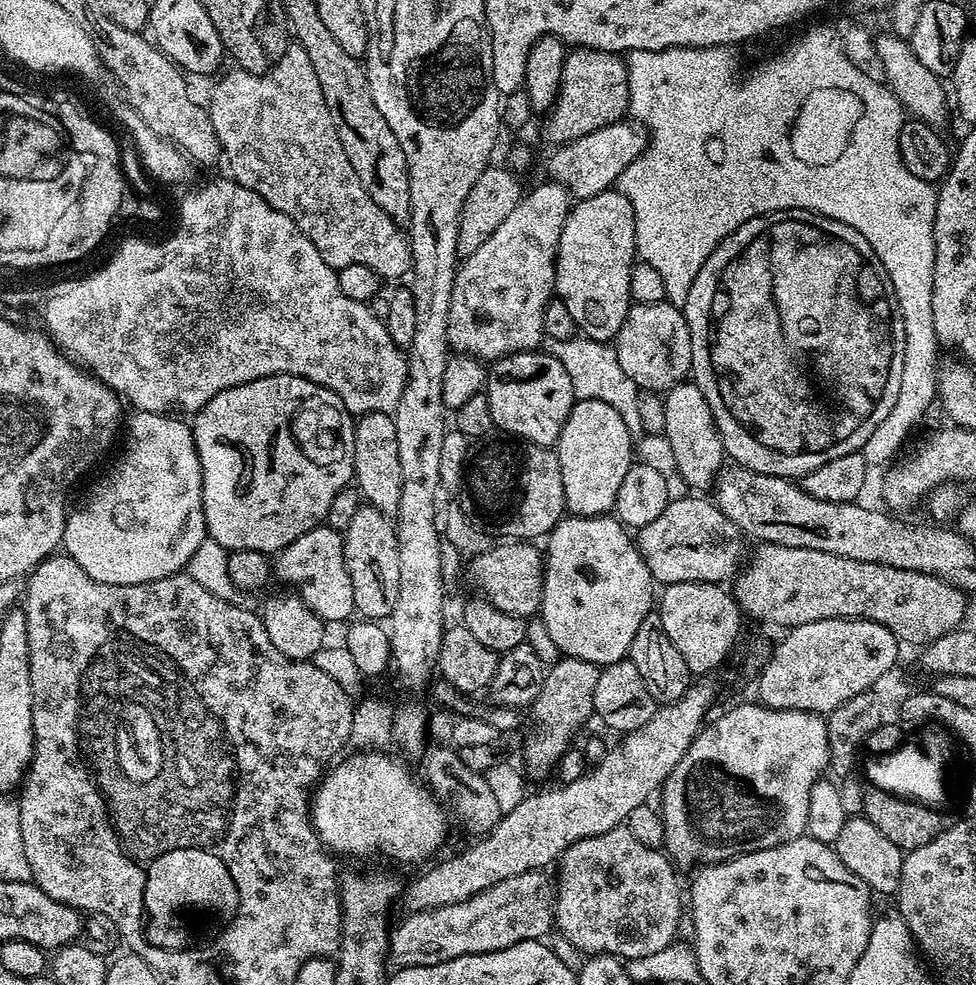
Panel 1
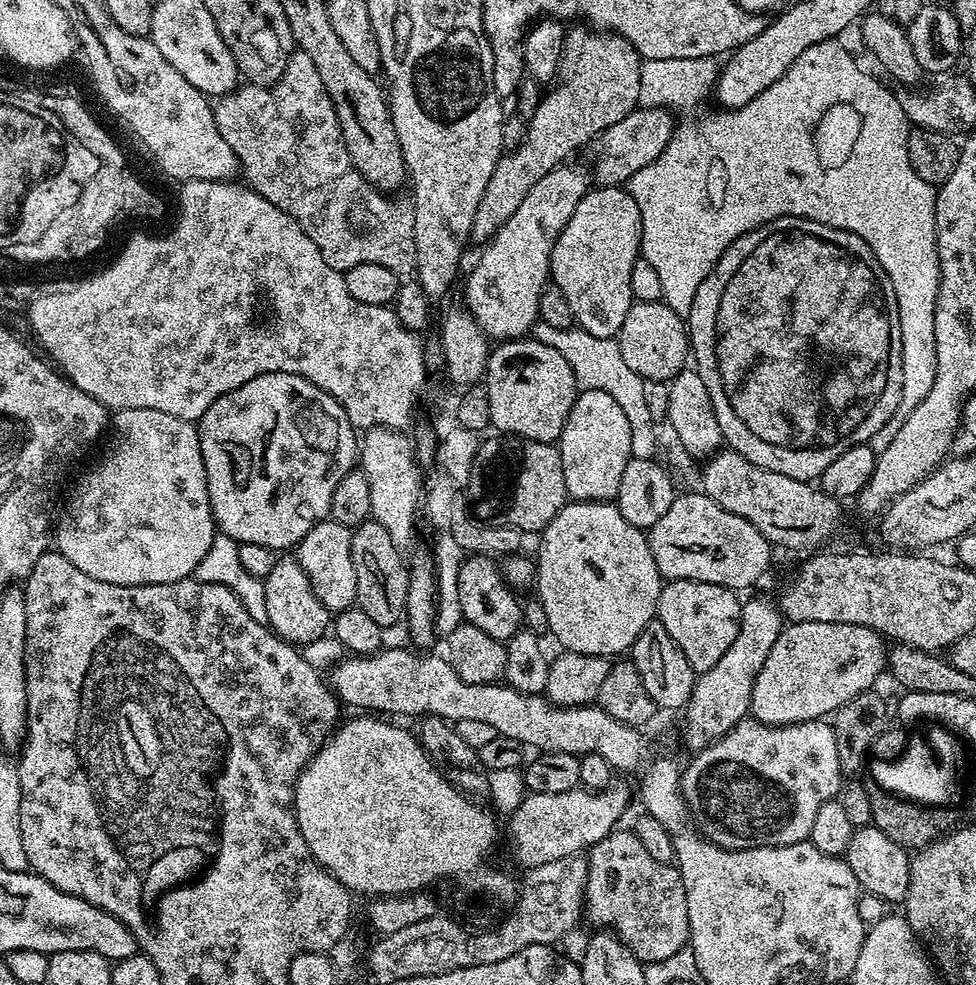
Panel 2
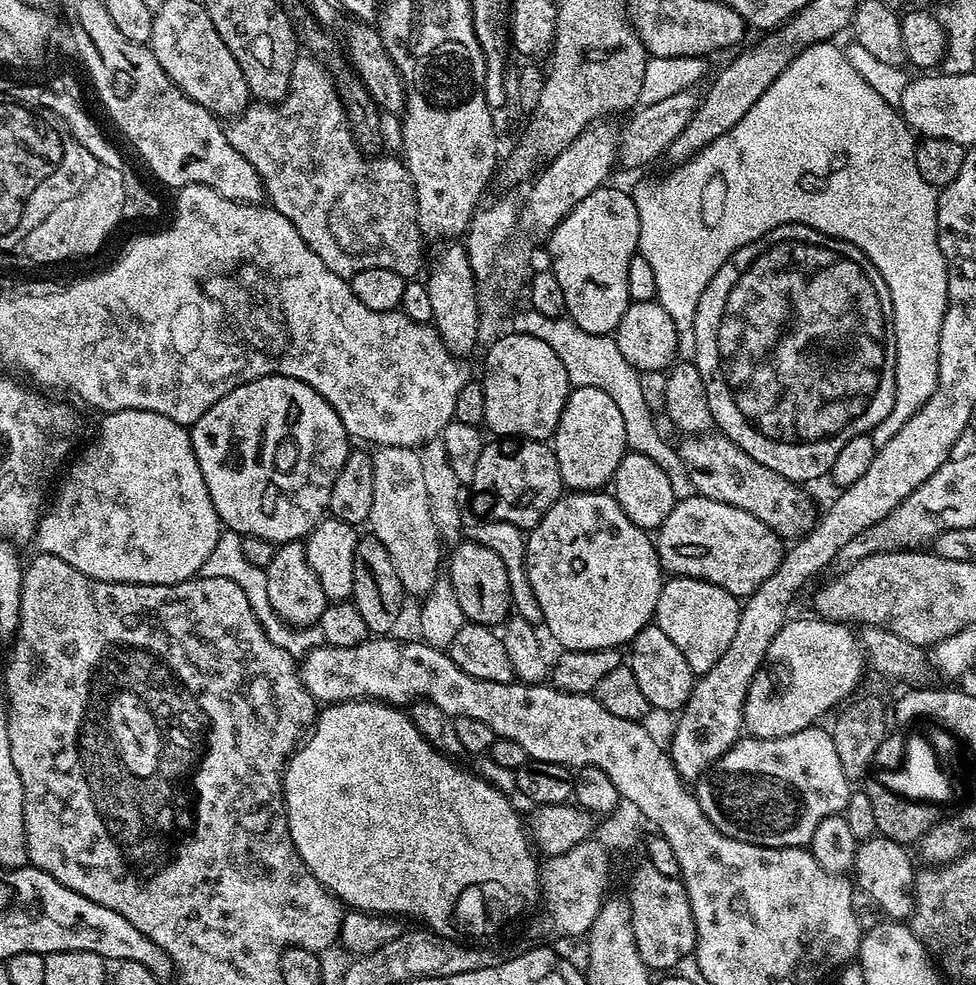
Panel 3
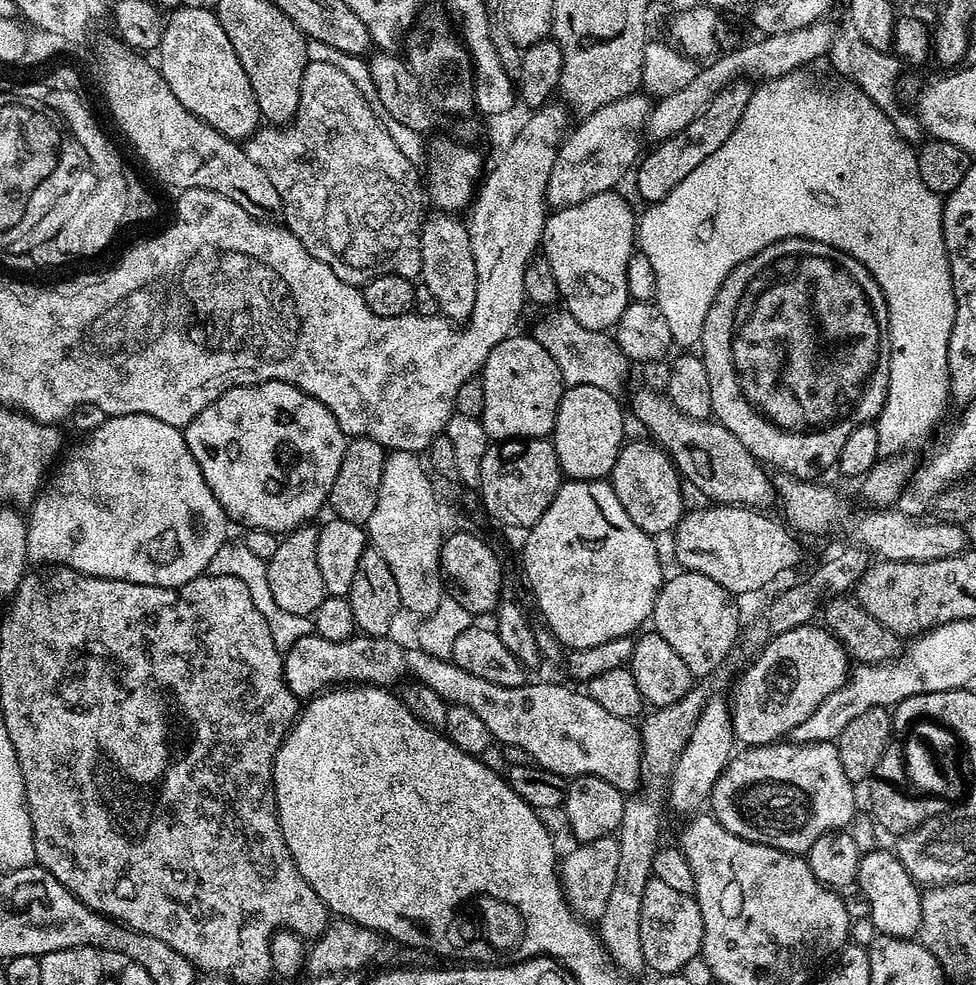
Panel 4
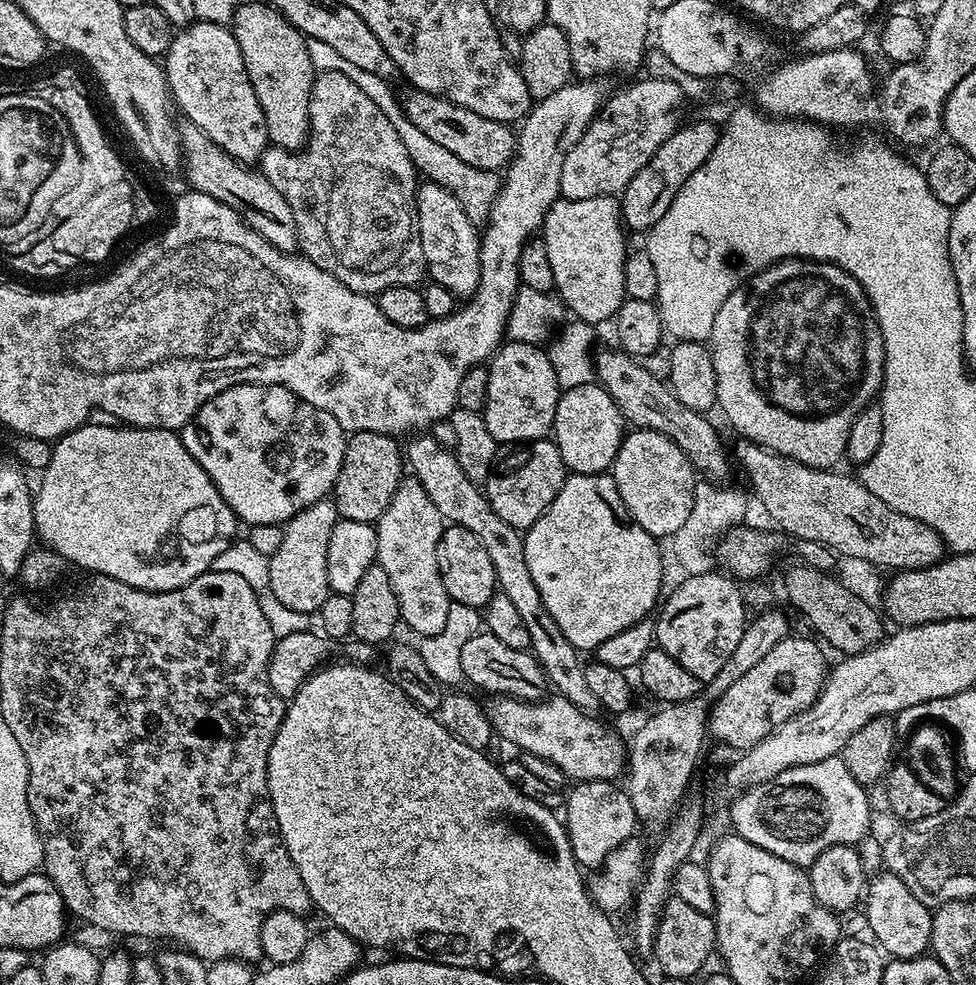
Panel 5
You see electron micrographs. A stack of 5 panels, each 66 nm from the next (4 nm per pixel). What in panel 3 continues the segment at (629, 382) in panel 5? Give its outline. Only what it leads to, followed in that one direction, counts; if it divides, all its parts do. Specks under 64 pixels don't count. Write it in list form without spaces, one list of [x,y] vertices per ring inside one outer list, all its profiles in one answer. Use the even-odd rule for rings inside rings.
[[[688,434],[678,444],[682,462],[689,471],[690,479],[697,486],[697,493],[706,498],[714,498],[714,502],[726,502],[726,506],[738,506],[738,510],[746,510],[746,514],[754,514],[758,522],[766,522],[770,530],[774,530],[785,541],[792,542],[809,532],[816,525],[818,511],[812,500],[803,492],[799,483],[782,478],[782,474],[774,474],[770,466],[762,466],[762,462],[754,462],[746,450],[742,450],[730,438],[723,434]]]

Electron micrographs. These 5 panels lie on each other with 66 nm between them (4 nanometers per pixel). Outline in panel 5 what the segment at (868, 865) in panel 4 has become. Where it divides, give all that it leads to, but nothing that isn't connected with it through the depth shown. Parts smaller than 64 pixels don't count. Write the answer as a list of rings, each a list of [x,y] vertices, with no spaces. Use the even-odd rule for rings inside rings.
[[[883,870],[871,877],[866,884],[866,900],[868,896],[868,928],[871,939],[889,957],[897,960],[913,960],[915,956],[925,955],[929,951],[932,942],[932,912],[922,902],[918,902],[918,898],[914,898],[914,894],[910,894],[906,882],[902,882],[902,878],[898,878],[894,873]]]

